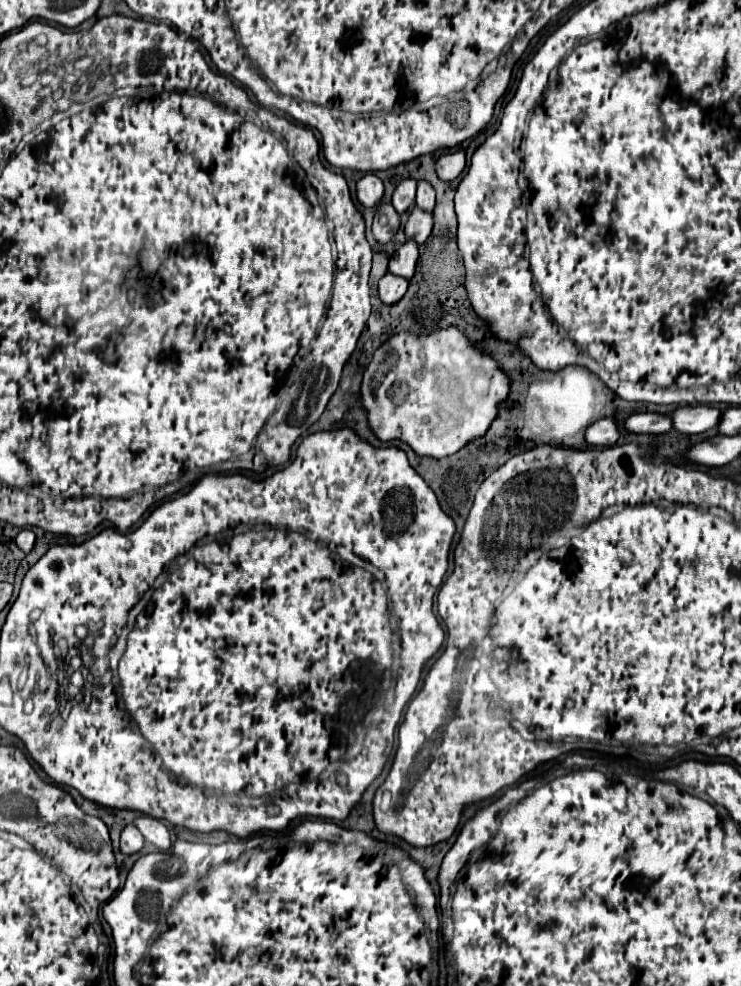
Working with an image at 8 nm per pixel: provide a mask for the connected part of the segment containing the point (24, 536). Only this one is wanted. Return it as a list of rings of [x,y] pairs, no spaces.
[[[21,530],[15,542],[17,542],[17,546],[19,546],[25,554],[31,552],[31,550],[33,550],[33,544],[35,544],[35,534],[33,534],[33,530]]]

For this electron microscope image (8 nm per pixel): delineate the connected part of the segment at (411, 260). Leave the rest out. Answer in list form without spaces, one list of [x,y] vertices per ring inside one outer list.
[[[405,242],[389,260],[389,274],[397,274],[401,278],[405,278],[407,282],[413,278],[415,274],[415,264],[417,264],[417,244],[415,242]]]

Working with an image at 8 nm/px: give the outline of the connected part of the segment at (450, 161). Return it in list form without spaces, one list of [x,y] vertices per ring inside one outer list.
[[[451,152],[437,160],[437,176],[443,182],[451,182],[459,178],[465,170],[465,152]]]

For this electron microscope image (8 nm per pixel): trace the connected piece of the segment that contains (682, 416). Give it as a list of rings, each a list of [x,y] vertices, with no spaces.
[[[679,406],[671,414],[673,428],[683,434],[701,434],[717,426],[721,416],[719,408],[711,406]]]

